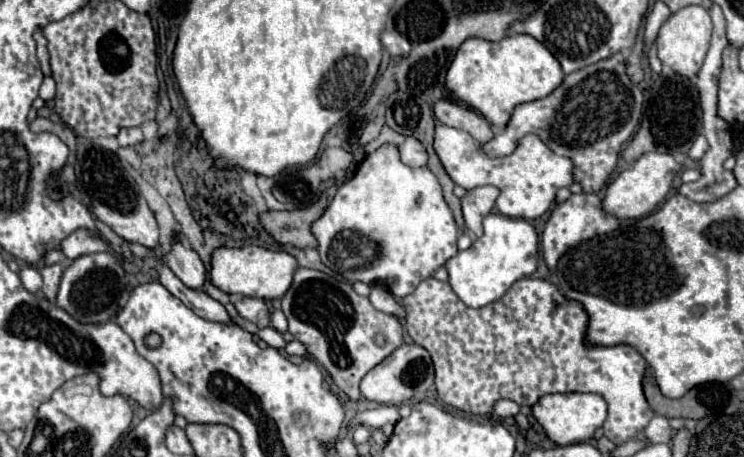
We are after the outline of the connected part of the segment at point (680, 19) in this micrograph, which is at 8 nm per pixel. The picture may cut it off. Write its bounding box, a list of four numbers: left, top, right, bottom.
[657,5,713,77]

